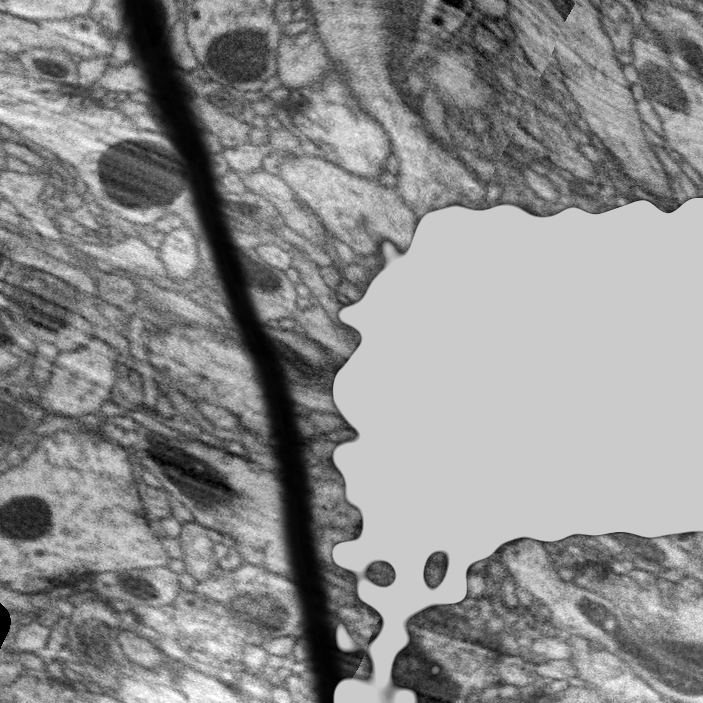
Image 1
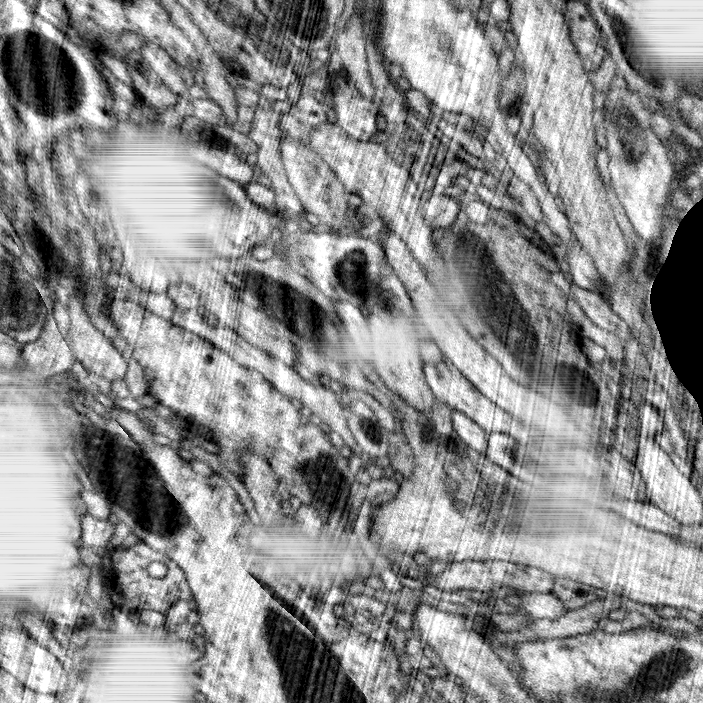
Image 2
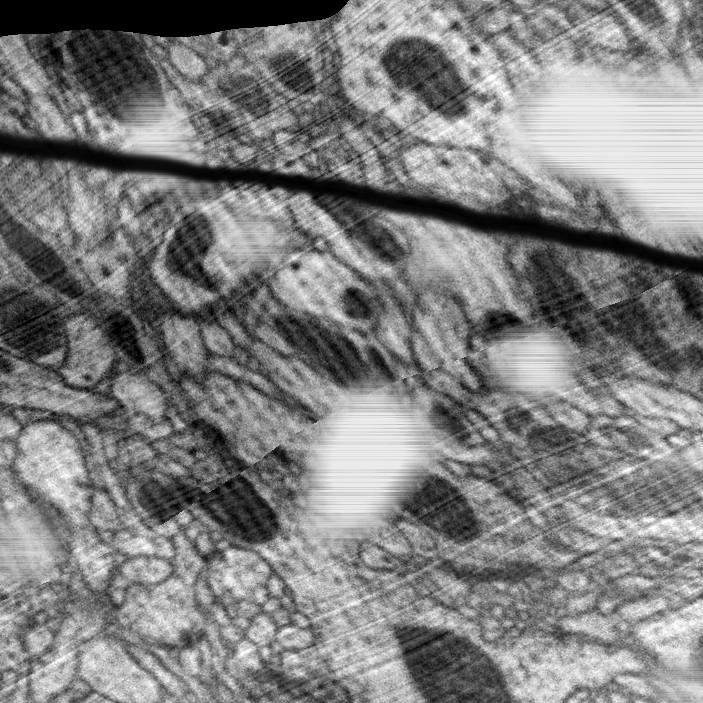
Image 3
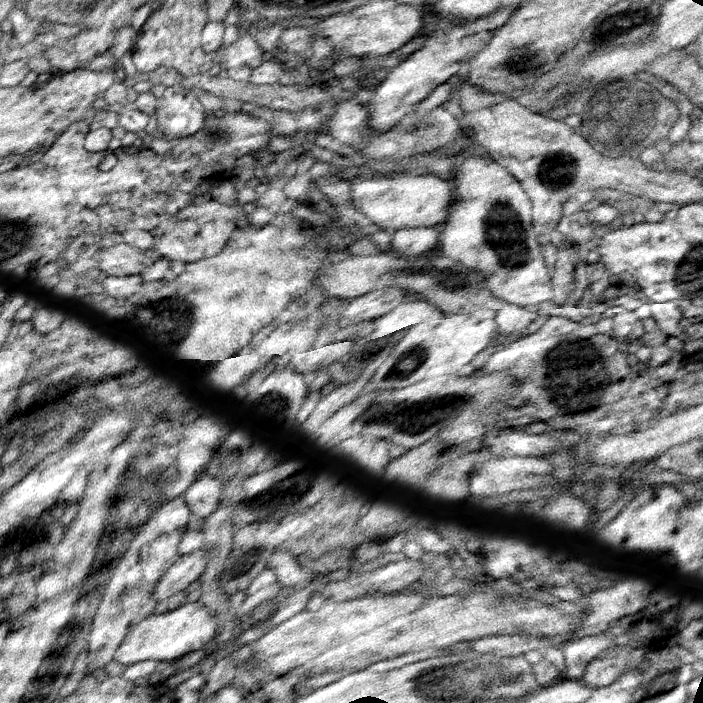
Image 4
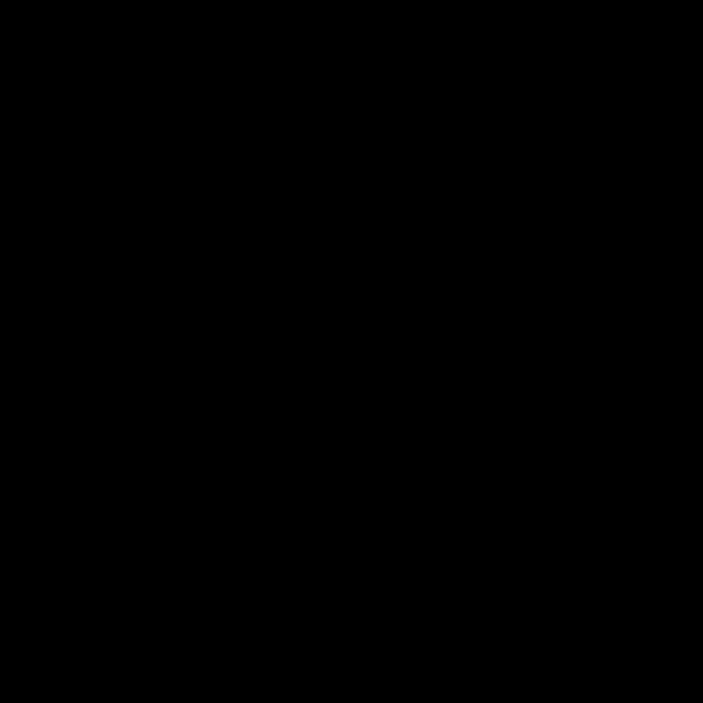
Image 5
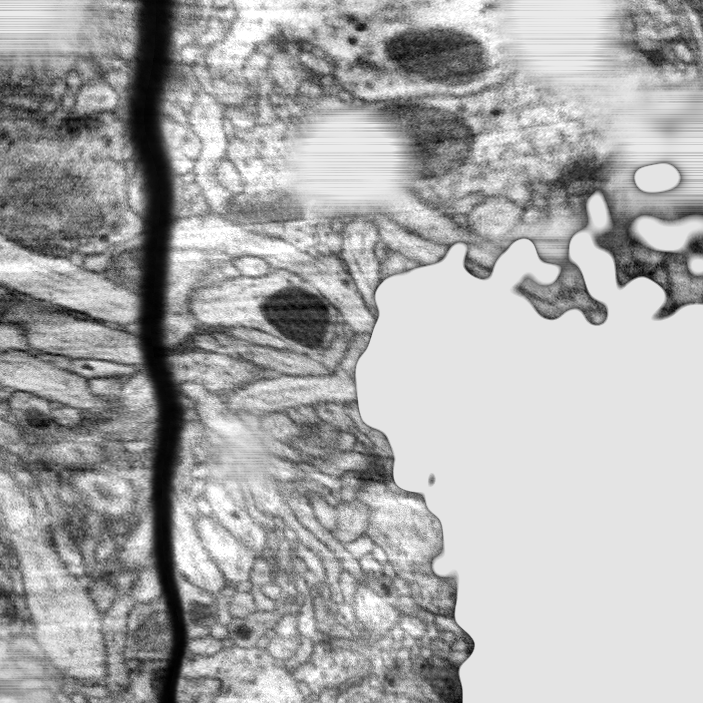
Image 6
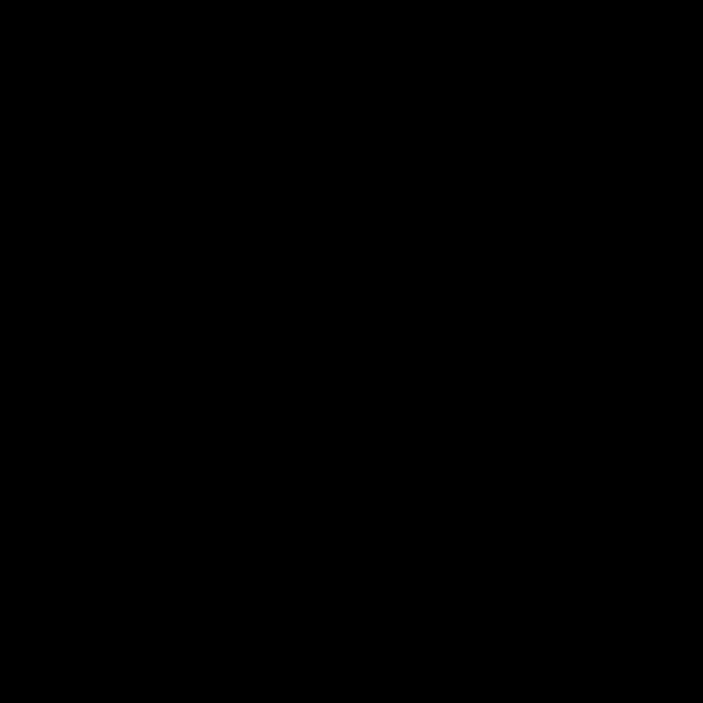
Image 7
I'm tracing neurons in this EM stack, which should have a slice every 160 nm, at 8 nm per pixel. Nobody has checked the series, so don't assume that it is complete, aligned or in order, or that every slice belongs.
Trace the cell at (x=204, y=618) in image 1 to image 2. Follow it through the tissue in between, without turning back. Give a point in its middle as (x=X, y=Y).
(x=124, y=572)

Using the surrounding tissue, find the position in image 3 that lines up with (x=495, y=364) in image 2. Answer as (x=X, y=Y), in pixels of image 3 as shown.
(x=614, y=359)

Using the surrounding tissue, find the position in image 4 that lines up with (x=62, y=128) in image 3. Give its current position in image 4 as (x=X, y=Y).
(x=696, y=204)

